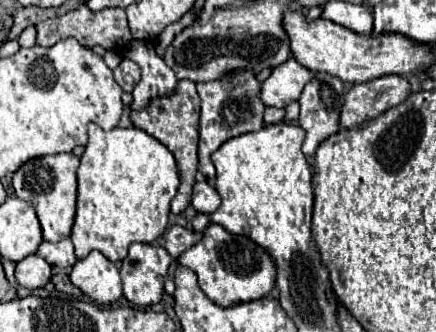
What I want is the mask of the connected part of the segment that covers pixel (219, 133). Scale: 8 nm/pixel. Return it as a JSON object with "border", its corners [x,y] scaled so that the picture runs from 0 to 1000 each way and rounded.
{"border":[[[576,214],[521,226],[516,238],[452,256],[452,280],[461,292],[456,515],[475,539],[493,539],[493,503],[484,491],[489,455],[498,455],[530,413],[544,413],[544,407],[571,401],[571,395],[594,395],[603,383],[608,316],[594,298],[594,262],[599,262],[599,250],[585,238],[585,226]]]}

